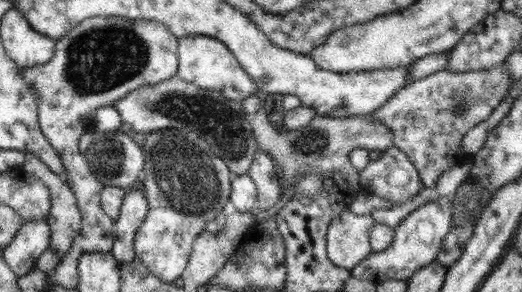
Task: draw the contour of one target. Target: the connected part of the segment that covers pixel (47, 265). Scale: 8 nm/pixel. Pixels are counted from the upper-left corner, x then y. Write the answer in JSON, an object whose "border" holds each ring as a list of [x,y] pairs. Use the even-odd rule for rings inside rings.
{"border":[[[27,152],[21,169],[26,173],[29,173],[33,178],[39,179],[43,184],[45,184],[45,186],[48,186],[49,189],[51,206],[45,219],[51,229],[50,243],[47,250],[39,256],[39,260],[37,260],[35,268],[42,270],[43,272],[50,273],[59,264],[59,262],[63,260],[65,254],[69,252],[74,238],[79,234],[82,221],[81,213],[79,207],[76,206],[76,196],[70,189],[68,183],[63,182],[62,178],[58,174],[49,170],[49,167],[45,166],[37,156]]]}

